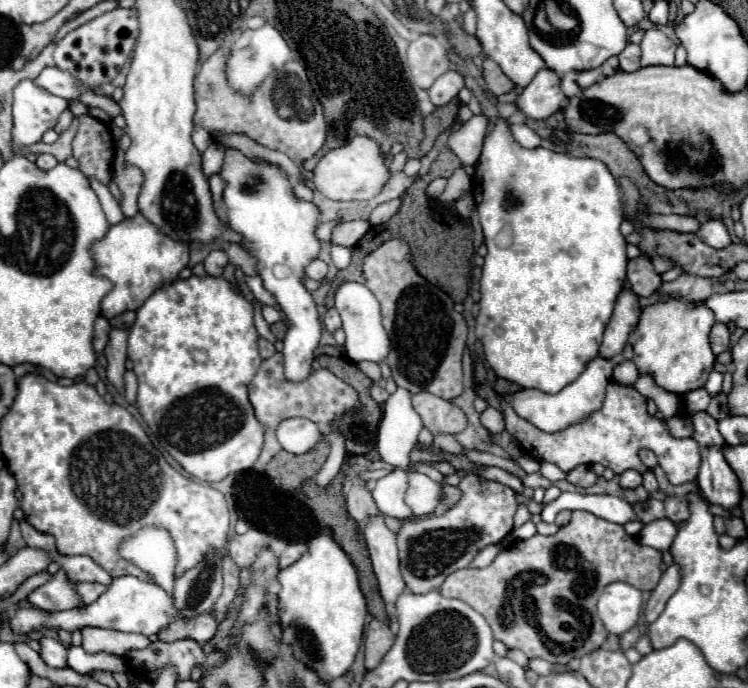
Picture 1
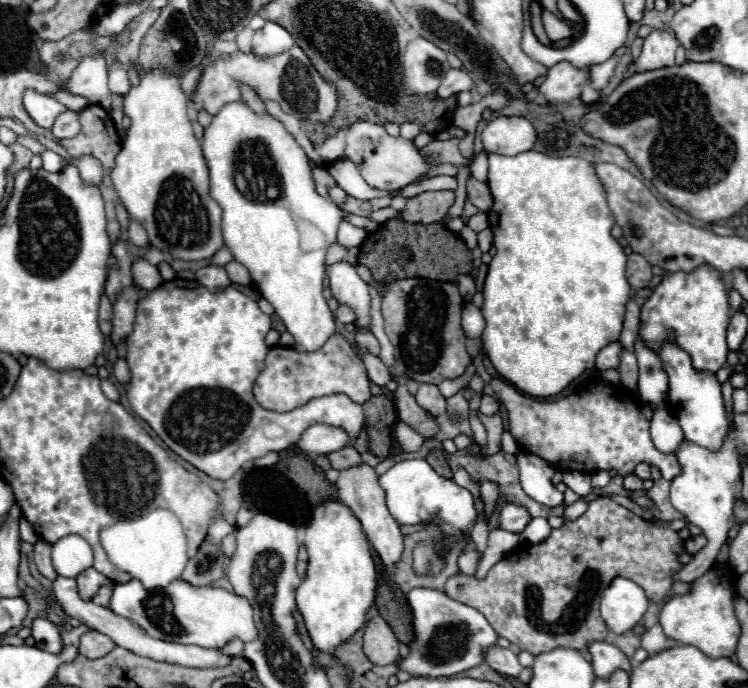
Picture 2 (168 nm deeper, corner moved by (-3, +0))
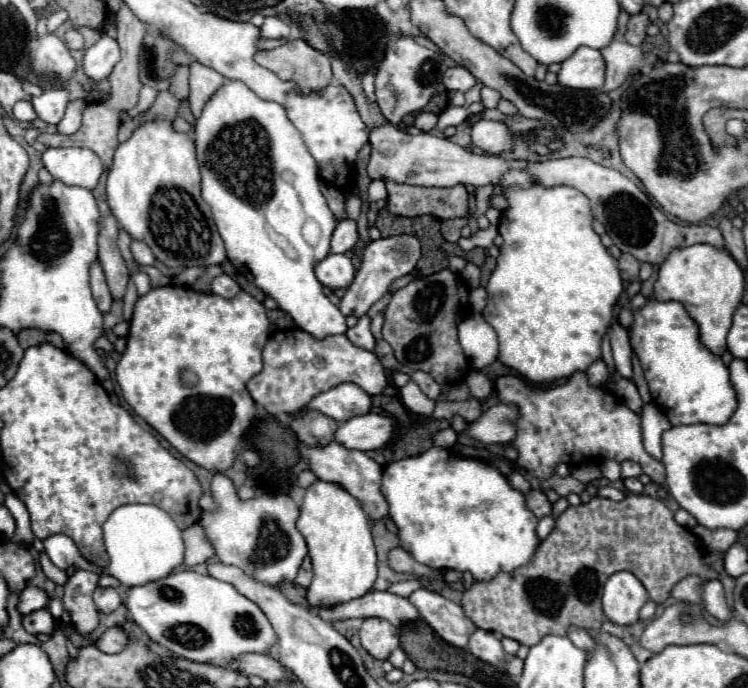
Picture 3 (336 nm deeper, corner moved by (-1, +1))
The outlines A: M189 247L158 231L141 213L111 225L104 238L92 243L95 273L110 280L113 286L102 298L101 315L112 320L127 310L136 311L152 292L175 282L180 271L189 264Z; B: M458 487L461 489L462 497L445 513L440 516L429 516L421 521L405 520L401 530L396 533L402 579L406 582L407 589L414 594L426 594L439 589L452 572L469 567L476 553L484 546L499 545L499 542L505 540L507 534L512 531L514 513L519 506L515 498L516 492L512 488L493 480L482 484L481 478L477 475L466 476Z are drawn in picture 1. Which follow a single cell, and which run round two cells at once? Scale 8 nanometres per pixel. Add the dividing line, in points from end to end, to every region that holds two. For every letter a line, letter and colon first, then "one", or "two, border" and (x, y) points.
A: one
B: one

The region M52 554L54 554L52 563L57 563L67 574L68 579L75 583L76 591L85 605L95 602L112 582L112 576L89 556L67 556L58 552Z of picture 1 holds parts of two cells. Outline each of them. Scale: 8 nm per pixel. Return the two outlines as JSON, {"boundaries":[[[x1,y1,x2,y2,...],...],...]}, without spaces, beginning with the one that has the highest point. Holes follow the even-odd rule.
{"boundaries":[[[52,552,52,554,54,554,52,563,57,563,72,583,97,582,105,584,108,587,112,582,112,576,104,568,100,567,99,564,96,564,89,556,67,556,58,554,58,552]],[[77,582,75,583,76,591,80,594,84,604,92,604,99,596,106,592,107,586,97,582]]]}

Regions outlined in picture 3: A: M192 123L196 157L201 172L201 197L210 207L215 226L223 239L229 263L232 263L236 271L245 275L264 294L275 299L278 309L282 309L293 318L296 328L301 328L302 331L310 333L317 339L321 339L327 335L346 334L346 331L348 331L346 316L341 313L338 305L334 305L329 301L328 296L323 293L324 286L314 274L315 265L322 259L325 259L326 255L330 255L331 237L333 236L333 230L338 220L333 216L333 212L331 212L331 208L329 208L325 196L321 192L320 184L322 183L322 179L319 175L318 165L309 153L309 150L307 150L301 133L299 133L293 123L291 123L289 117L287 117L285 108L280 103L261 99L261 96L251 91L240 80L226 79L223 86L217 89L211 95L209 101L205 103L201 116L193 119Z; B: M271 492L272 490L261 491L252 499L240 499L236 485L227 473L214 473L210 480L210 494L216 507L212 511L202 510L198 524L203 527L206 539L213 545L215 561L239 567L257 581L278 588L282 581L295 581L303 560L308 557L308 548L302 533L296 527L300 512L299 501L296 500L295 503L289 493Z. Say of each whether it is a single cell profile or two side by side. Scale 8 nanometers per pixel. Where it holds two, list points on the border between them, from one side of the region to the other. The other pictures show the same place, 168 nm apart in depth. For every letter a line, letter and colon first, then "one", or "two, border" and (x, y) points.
A: one
B: one

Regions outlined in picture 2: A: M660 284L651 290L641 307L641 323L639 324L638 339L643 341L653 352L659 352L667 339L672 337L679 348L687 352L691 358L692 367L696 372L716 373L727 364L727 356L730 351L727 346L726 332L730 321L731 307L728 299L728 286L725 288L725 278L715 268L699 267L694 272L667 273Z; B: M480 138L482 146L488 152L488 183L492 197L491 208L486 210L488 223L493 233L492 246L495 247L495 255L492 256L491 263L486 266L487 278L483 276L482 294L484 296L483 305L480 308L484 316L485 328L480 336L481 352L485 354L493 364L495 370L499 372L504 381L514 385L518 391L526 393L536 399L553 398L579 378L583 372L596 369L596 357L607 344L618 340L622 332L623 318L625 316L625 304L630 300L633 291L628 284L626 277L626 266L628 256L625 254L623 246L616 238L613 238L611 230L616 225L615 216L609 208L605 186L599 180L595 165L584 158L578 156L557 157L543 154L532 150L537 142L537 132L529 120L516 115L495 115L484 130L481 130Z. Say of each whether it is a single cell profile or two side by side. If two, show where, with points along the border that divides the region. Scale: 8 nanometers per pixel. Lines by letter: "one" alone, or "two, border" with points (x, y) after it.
A: one
B: two, border (531, 150), (527, 149), (513, 155), (505, 155), (498, 152), (488, 153)

